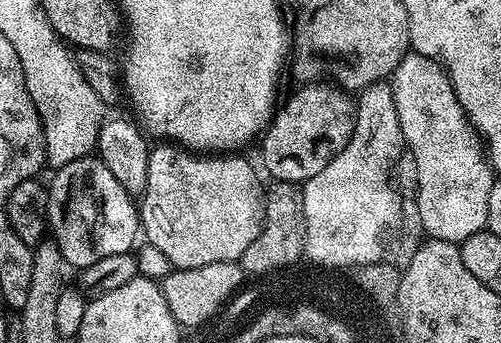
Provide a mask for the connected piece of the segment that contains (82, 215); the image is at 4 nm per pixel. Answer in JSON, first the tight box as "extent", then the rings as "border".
{"extent":[47,156,141,268],"border":[[[88,156],[81,160],[73,160],[69,164],[58,167],[47,186],[47,224],[50,237],[59,245],[59,251],[68,267],[82,268],[102,260],[107,256],[119,253],[132,253],[136,249],[135,237],[140,237],[141,223],[137,202],[132,195],[117,184],[113,172],[105,168],[105,164],[97,156]]]}

